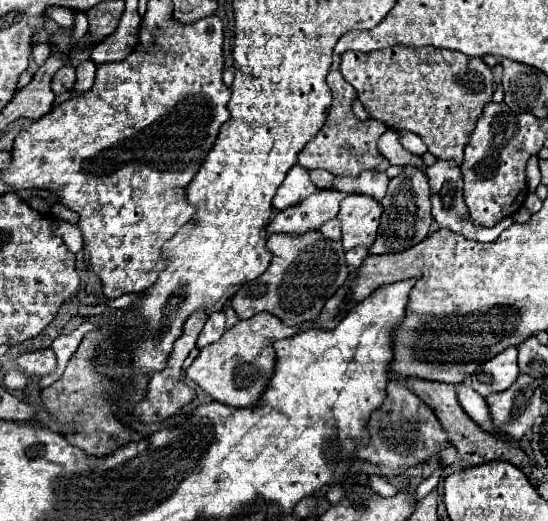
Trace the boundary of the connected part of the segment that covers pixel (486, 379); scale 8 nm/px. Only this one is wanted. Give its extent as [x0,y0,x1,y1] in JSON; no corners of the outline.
[470,346,520,398]

